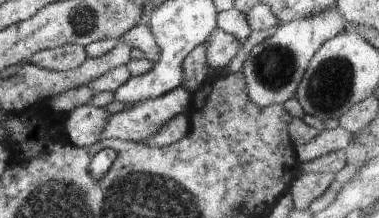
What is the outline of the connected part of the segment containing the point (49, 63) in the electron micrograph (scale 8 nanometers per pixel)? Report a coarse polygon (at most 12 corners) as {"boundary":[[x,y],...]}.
{"boundary":[[68,44],[38,51],[28,62],[50,71],[76,69],[85,48]]}

